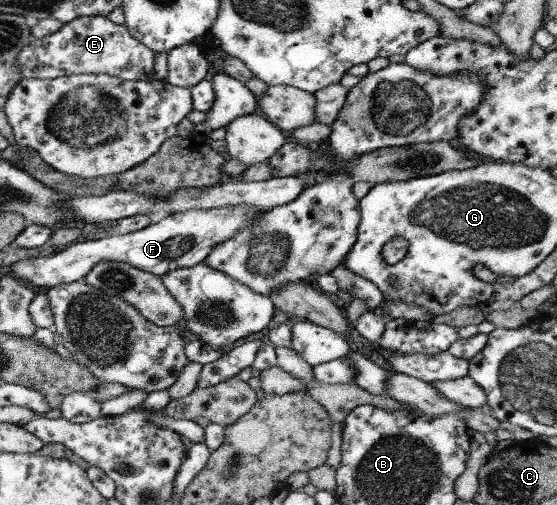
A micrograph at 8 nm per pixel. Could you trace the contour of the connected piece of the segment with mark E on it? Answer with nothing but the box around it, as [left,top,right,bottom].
[16,16,154,80]

